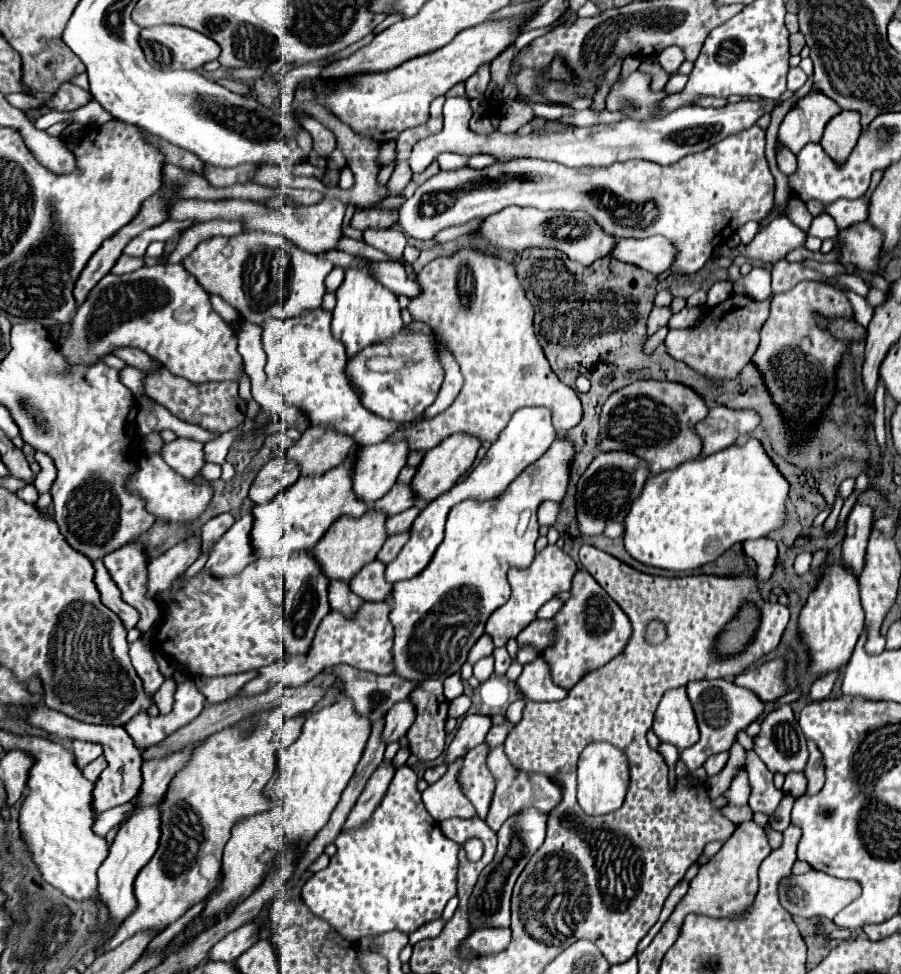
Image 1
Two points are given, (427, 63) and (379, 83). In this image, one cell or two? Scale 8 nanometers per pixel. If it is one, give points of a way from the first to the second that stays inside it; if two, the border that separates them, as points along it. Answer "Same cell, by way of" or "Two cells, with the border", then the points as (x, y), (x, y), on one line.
Same cell, by way of (387, 85)

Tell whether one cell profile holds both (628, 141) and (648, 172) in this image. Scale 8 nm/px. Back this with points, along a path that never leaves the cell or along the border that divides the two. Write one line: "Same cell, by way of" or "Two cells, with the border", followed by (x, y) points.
Two cells, with the border (581, 168), (608, 167), (633, 159), (649, 160), (662, 166), (669, 166), (679, 162), (688, 154), (699, 153)

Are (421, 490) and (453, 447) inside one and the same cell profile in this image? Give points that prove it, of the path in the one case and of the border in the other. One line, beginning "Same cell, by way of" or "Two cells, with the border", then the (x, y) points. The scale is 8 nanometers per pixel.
Same cell, by way of (434, 467)

